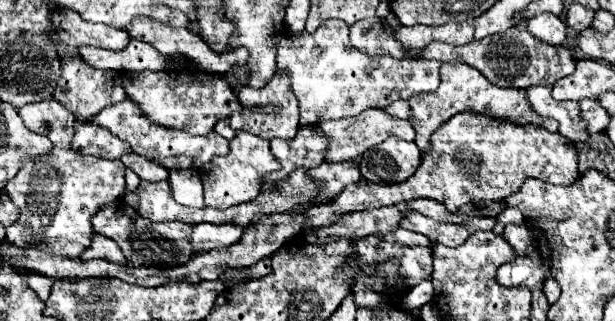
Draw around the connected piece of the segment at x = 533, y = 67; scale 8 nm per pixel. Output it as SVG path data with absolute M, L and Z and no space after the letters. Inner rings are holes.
M508 28L506 32L486 36L482 40L472 40L466 46L450 46L450 44L430 44L426 52L422 52L422 60L438 60L438 62L464 62L484 74L486 80L500 88L530 88L538 84L554 84L556 80L574 72L576 62L568 48L544 44L534 38L528 30Z

